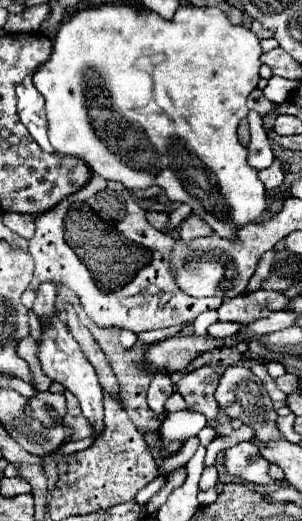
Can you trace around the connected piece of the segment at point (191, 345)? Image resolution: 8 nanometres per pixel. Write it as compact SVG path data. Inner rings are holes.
M170 337L164 339L162 343L154 343L146 349L146 361L154 367L154 369L168 369L172 373L176 371L184 371L190 361L204 351L222 347L222 345L232 345L236 343L236 339L226 341L226 339L208 339L208 337Z

